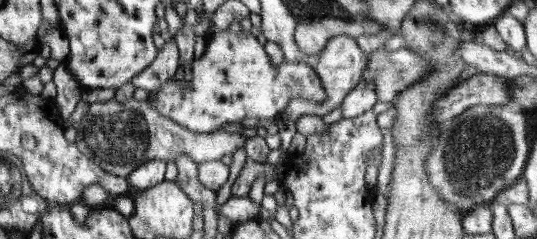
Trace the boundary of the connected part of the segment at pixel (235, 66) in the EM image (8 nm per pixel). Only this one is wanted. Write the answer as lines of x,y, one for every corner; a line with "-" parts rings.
228,29
207,34
206,38
204,53
191,63
190,81
177,80
174,76
159,90
149,93
148,100
153,107
184,129
214,133
231,122
277,118
296,98
315,104
321,104
327,98
313,67
302,62
288,63
285,59
274,65
255,32
242,29
242,32
234,33

